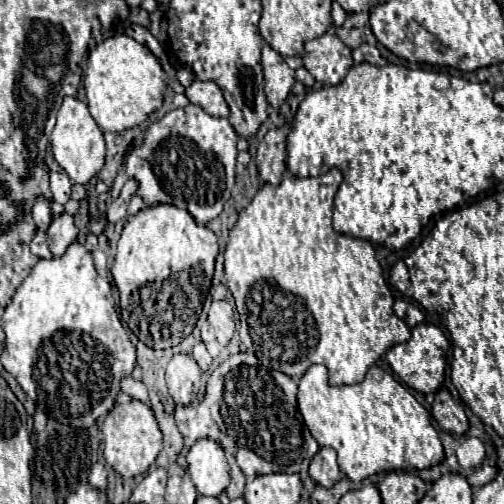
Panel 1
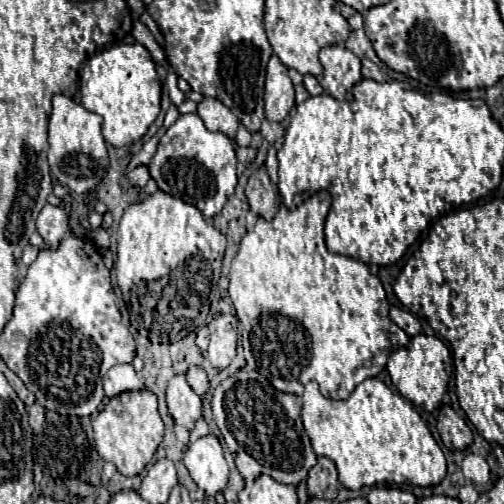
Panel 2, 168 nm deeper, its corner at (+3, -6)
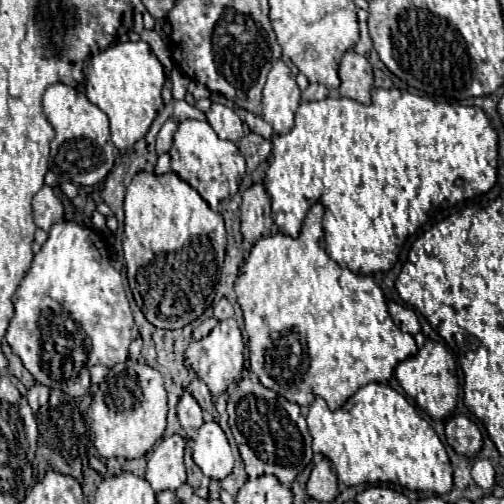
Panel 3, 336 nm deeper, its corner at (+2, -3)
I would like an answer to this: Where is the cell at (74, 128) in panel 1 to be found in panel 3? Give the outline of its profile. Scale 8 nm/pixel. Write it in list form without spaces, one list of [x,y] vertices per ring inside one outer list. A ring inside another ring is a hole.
[[[54,84],[44,94],[44,114],[56,136],[50,144],[50,170],[60,178],[78,186],[92,186],[106,178],[114,166],[114,144],[110,140],[108,116],[94,106],[86,94],[66,84]]]

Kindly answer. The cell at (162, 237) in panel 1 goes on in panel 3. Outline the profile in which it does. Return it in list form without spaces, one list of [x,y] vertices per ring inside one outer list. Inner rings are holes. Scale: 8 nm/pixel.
[[[138,172],[128,186],[124,212],[124,260],[140,310],[158,328],[184,328],[212,304],[226,250],[222,214],[210,210],[202,196],[176,172],[160,176]]]

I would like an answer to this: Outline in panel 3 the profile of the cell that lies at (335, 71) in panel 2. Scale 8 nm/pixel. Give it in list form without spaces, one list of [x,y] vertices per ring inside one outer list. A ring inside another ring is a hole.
[[[348,50],[340,60],[340,96],[352,98],[362,104],[370,104],[370,90],[374,88],[374,70],[370,62],[356,54],[354,50]]]

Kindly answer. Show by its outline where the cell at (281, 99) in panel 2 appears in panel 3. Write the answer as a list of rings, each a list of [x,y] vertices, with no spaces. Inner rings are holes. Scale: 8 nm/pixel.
[[[278,60],[268,74],[262,90],[262,118],[276,134],[286,134],[294,128],[294,114],[300,106],[300,88],[290,68]]]

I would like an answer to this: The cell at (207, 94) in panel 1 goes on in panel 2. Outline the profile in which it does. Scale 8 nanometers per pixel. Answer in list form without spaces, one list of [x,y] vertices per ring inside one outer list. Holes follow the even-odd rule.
[[[203,97],[197,103],[197,115],[203,119],[203,123],[205,123],[205,127],[209,131],[221,131],[229,139],[235,139],[239,121],[237,121],[237,117],[219,99]]]

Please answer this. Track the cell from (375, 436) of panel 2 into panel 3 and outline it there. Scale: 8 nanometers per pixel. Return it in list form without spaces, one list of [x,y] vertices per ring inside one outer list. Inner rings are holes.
[[[366,384],[362,386],[340,410],[330,410],[322,398],[316,398],[308,410],[308,428],[314,438],[314,452],[324,454],[342,484],[358,486],[358,484],[396,484],[408,490],[420,492],[436,492],[448,494],[452,490],[452,464],[448,460],[446,448],[440,442],[434,428],[420,416],[418,408],[394,388],[386,384]]]

